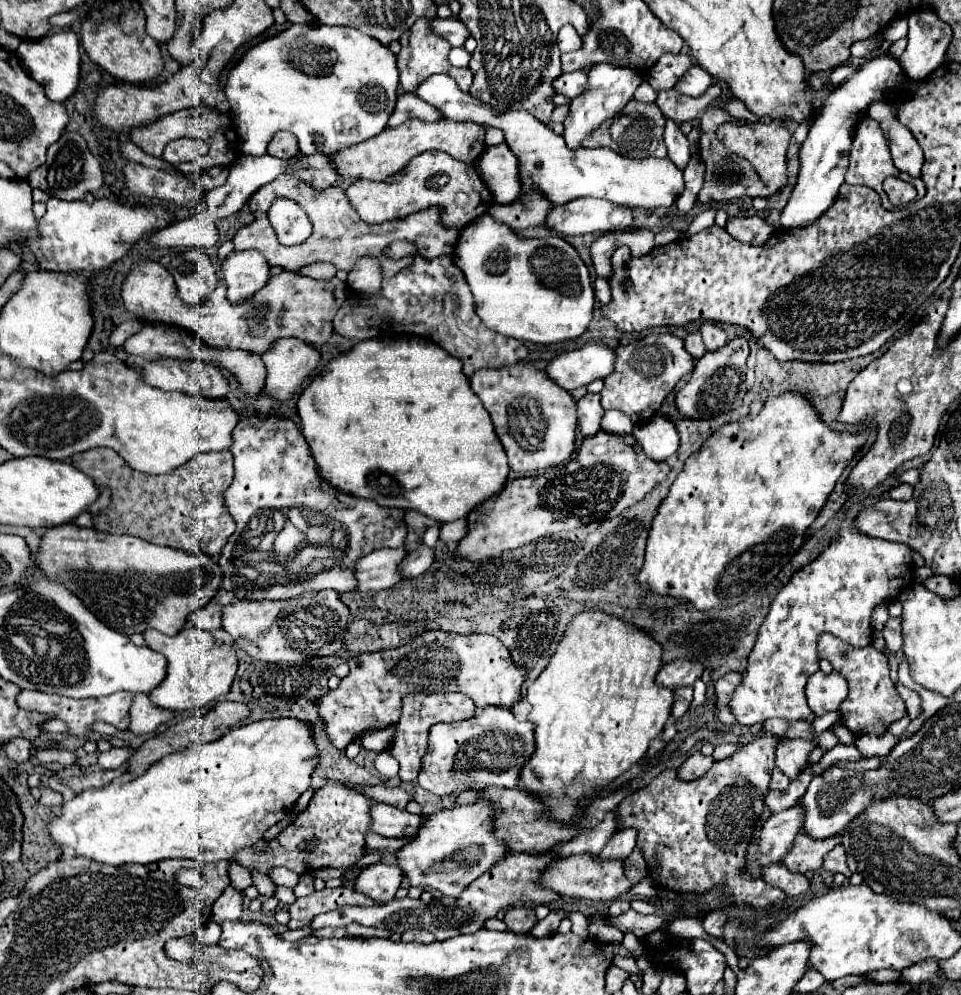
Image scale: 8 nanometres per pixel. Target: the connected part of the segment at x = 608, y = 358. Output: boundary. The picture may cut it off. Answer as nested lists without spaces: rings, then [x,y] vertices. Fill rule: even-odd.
[[[589,343],[581,349],[559,353],[553,357],[545,373],[551,381],[555,381],[565,391],[585,387],[595,379],[605,379],[611,373],[615,355],[609,347]]]

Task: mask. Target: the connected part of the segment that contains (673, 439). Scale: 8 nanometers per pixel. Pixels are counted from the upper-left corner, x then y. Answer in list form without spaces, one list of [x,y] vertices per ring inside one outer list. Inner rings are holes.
[[[653,415],[647,423],[635,425],[635,439],[639,439],[645,455],[655,461],[665,461],[679,449],[679,431],[665,415]]]

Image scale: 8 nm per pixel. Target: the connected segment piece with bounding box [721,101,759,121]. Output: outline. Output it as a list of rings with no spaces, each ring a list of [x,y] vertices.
[[[731,101],[731,103],[725,103],[721,105],[721,109],[725,113],[729,113],[731,117],[737,117],[737,119],[747,119],[747,121],[759,121],[757,115],[753,115],[751,111],[747,111],[747,107],[741,103],[741,101]]]

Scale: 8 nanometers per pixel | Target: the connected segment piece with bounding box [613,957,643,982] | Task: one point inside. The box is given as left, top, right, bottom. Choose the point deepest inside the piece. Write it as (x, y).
(628, 964)

